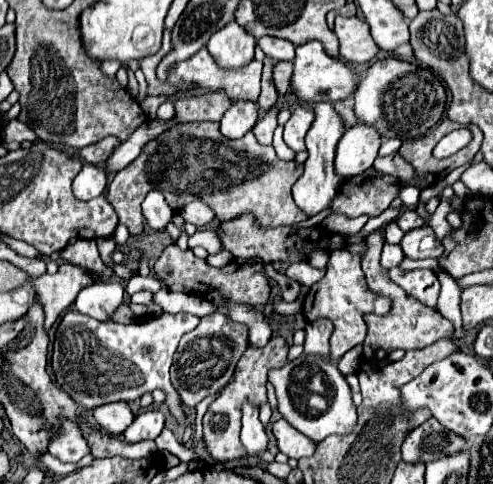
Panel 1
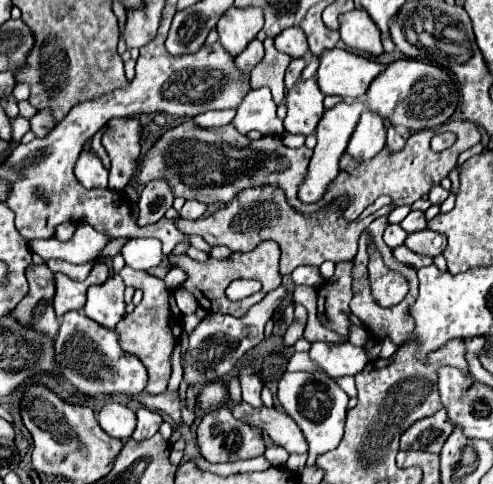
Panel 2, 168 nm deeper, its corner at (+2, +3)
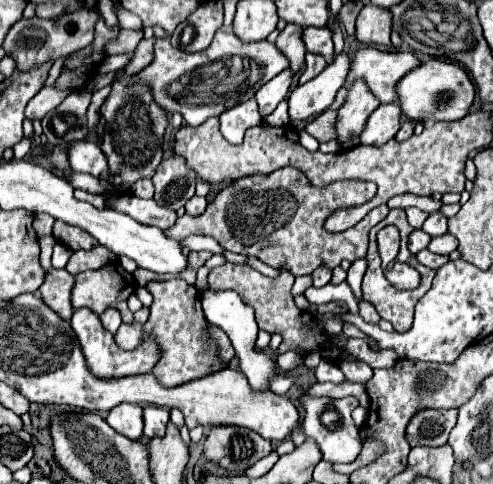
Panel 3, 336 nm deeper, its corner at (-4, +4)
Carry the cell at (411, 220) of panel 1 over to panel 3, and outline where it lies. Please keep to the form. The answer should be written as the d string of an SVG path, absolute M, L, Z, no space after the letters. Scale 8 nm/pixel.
M433 212L429 214L421 230L427 232L429 236L443 236L447 232L447 218L441 212Z

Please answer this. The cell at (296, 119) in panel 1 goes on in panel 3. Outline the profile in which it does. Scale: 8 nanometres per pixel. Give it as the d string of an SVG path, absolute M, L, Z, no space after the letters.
M341 52L317 78L297 86L289 98L289 118L293 122L307 120L309 116L323 112L335 100L337 90L345 84L347 74L351 70L351 56Z

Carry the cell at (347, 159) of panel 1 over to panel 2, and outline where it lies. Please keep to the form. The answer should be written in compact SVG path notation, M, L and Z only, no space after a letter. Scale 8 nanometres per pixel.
M365 109L349 139L347 155L351 155L355 161L367 161L373 159L383 147L385 147L385 121L371 113L369 109Z

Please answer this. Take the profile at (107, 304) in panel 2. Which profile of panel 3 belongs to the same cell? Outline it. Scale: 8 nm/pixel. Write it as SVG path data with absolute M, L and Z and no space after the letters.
M109 308L107 312L101 314L101 322L103 322L103 326L105 326L111 334L115 334L117 328L121 326L121 316L119 316L119 312L115 312L113 308Z

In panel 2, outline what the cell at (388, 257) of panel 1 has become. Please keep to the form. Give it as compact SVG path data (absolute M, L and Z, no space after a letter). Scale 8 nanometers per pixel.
M405 245L395 247L395 249L393 249L393 257L395 257L397 261L401 261L401 263L409 265L409 267L415 267L415 269L419 269L419 267L425 267L425 265L431 265L431 263L433 263L433 259L431 259L431 257L417 255L417 253L413 253L411 249L407 249Z

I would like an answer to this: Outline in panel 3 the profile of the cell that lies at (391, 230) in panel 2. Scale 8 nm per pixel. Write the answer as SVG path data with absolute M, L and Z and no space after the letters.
M415 230L415 232L409 236L409 250L411 250L413 254L417 254L417 252L425 250L425 248L429 246L429 242L431 242L431 236L429 236L429 234L425 234L423 230Z

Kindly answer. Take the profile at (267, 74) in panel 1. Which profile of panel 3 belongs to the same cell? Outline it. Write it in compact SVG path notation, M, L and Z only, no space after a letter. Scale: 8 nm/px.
M287 24L285 30L281 30L277 38L277 46L283 50L283 54L291 60L291 70L297 74L301 72L305 64L305 44L303 44L303 26L299 24Z

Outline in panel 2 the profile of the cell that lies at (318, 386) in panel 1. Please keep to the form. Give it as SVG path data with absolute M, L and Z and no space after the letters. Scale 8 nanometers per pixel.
M321 369L309 373L309 371L297 371L297 373L283 373L279 379L279 391L277 399L283 405L285 413L301 427L307 443L309 443L309 459L307 465L315 463L315 457L335 449L343 437L345 427L345 415L347 415L347 401L349 395Z

